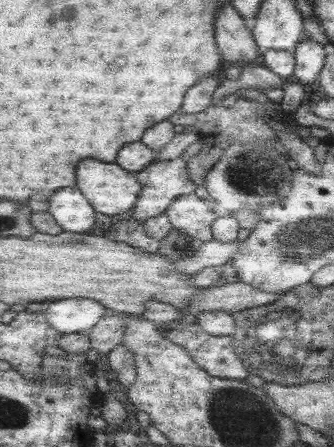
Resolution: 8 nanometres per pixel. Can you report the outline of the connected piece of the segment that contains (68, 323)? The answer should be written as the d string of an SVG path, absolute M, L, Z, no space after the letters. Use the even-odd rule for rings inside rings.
M62 299L50 303L44 315L48 325L64 335L88 333L106 315L106 307L92 299Z

